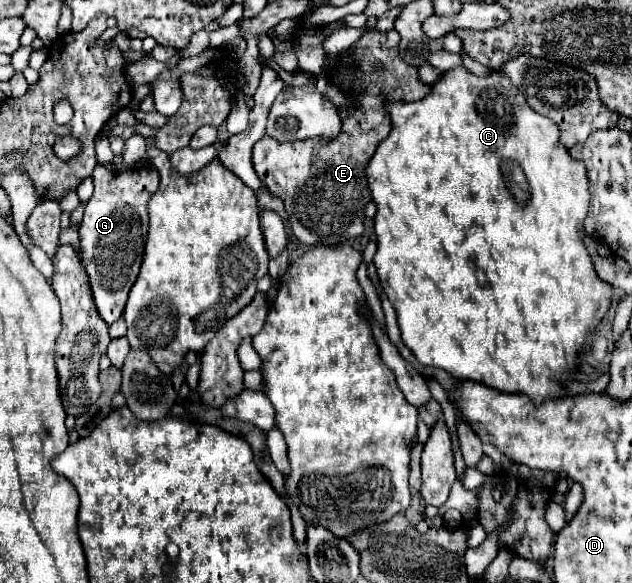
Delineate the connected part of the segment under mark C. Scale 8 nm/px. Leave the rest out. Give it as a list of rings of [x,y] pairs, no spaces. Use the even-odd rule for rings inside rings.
[[[454,67],[432,85],[430,95],[414,103],[392,103],[388,105],[388,115],[392,117],[392,131],[388,139],[378,145],[366,169],[370,191],[378,205],[374,219],[374,229],[378,235],[378,251],[374,255],[376,271],[388,301],[396,309],[404,345],[424,367],[440,367],[456,379],[472,379],[504,393],[528,395],[536,407],[546,399],[570,397],[564,381],[574,381],[584,345],[596,331],[596,325],[600,325],[608,313],[614,295],[614,287],[598,277],[592,257],[584,245],[584,219],[588,215],[590,203],[584,165],[572,159],[568,149],[560,143],[560,131],[556,123],[530,109],[524,95],[500,71],[490,77],[476,77],[464,67]],[[478,271],[488,273],[486,289],[480,289],[478,285]]]

